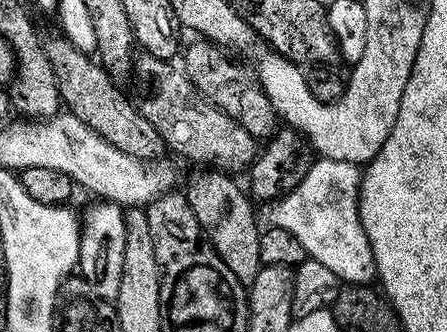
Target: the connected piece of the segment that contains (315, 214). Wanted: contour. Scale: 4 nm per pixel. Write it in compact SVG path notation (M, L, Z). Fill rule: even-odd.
M318 158L289 194L272 200L265 217L270 226L285 229L304 246L308 258L328 266L347 285L372 284L377 277L376 259L365 236L359 213L362 170L356 163Z

